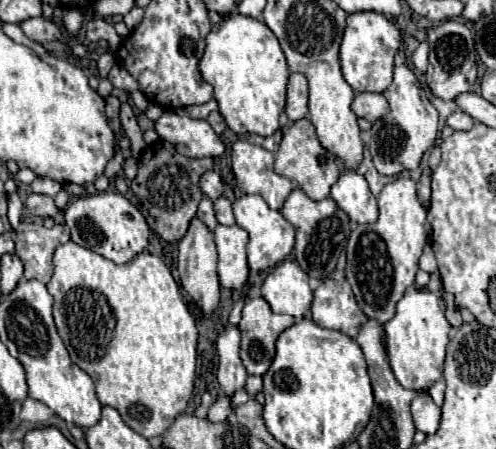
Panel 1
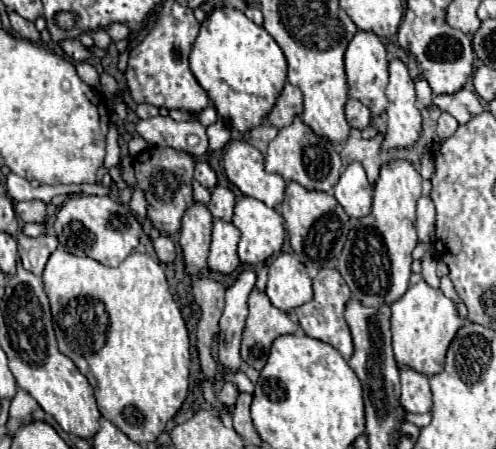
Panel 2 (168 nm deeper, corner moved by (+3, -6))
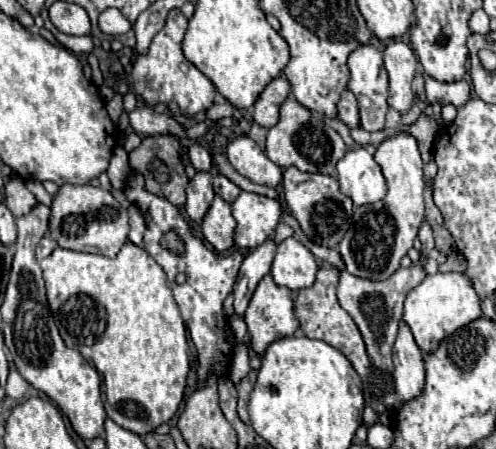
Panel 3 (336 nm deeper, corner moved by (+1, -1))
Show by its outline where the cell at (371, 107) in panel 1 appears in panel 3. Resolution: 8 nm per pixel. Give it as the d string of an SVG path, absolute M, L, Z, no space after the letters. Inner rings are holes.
M346 89L338 101L338 119L346 123L350 129L356 129L360 125L360 111L358 111L358 101L350 89Z

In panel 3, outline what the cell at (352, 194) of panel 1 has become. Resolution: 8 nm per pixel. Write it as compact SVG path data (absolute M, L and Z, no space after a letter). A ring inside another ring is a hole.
M360 147L360 149L350 149L350 151L342 157L342 161L338 161L338 181L340 181L342 193L344 193L346 197L350 197L356 207L382 201L382 197L386 195L386 183L384 183L382 171L378 169L378 163L374 161L372 153L370 153L368 149L364 149L364 147Z

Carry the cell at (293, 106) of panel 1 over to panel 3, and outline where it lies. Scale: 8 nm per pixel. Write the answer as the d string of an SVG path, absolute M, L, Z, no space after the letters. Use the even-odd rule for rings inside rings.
M284 75L276 77L258 97L252 119L256 119L256 123L266 129L274 127L280 119L280 105L286 101L290 93L292 93L292 85L288 83L288 79Z

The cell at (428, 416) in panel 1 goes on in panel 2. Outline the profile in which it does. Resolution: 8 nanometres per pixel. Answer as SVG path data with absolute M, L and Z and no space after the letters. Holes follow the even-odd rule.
M400 366L400 382L402 382L402 394L400 404L406 412L424 414L432 408L432 394L428 378L408 366Z

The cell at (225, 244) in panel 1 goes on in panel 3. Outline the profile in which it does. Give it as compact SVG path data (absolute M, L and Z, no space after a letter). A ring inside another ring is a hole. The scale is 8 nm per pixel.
M214 197L204 221L202 221L202 235L204 239L220 253L230 251L234 247L234 229L236 219L232 217L232 209L220 197Z

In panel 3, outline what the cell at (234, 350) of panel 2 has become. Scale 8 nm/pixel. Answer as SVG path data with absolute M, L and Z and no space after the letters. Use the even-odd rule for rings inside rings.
M266 241L266 245L260 245L258 249L250 251L242 265L240 265L240 271L238 271L238 279L234 283L234 311L236 315L242 319L244 317L244 311L254 295L254 289L256 285L260 283L260 279L264 275L270 273L270 265L272 265L272 259L274 259L274 253L276 253L276 245L270 241Z

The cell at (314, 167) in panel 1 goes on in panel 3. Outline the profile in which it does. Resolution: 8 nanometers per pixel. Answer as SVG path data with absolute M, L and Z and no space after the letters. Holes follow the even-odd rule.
M288 97L280 107L280 121L268 129L266 137L266 155L270 161L280 165L282 169L294 165L306 173L322 173L322 175L336 175L336 163L344 157L346 145L342 137L328 127L322 117L312 113L310 109L298 105L294 97Z

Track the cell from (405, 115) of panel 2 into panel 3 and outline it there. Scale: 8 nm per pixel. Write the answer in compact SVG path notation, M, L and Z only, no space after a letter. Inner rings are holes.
M394 41L384 49L384 67L390 75L390 109L406 115L414 101L414 91L410 81L418 71L418 61L410 45L404 41Z

